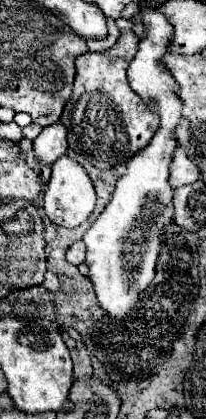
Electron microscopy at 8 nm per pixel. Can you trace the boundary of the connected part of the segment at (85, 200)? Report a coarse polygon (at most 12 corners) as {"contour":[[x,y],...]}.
{"contour":[[67,155],[51,165],[43,209],[61,227],[91,215],[95,189]]}

